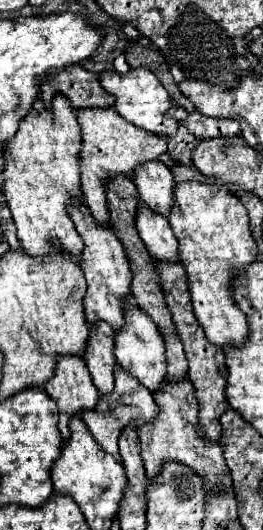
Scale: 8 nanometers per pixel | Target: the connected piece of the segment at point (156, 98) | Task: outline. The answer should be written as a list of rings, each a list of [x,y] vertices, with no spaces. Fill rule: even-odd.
[[[131,68],[127,74],[119,74],[115,70],[105,70],[99,78],[101,86],[115,96],[115,108],[117,112],[129,120],[131,124],[159,134],[159,136],[173,136],[177,132],[179,122],[167,114],[169,106],[171,106],[171,98],[167,94],[167,90],[161,86],[161,82],[157,80],[157,76],[147,70],[147,68]]]

